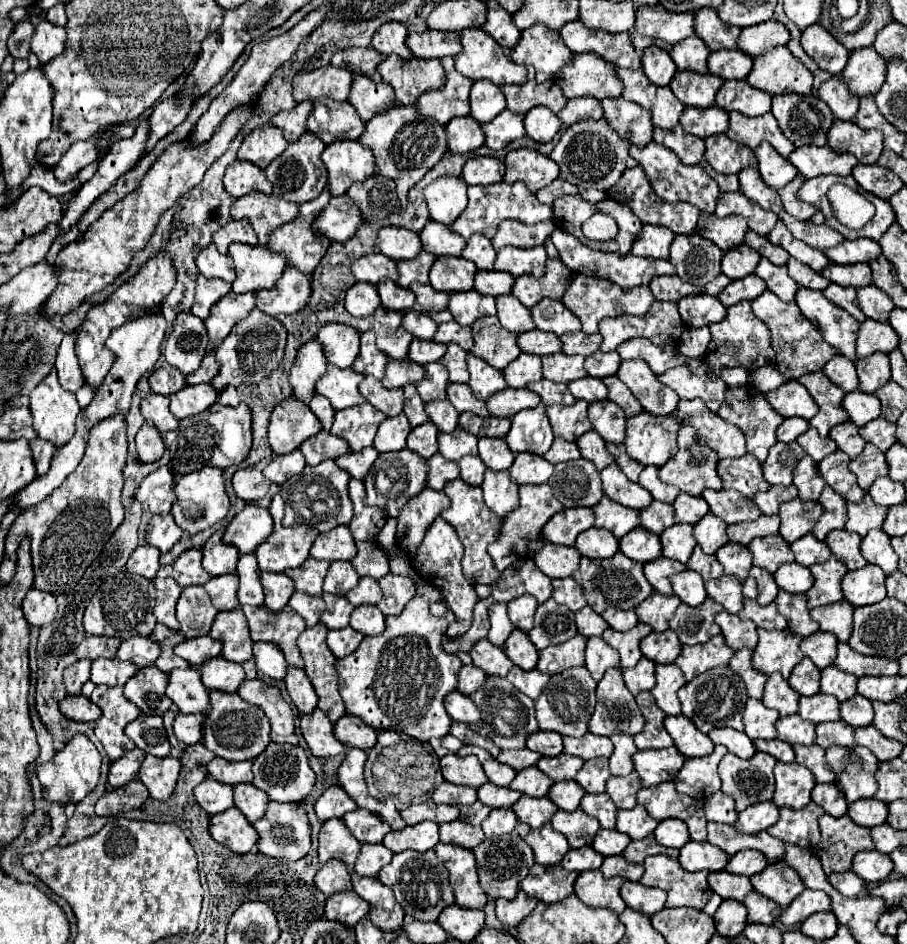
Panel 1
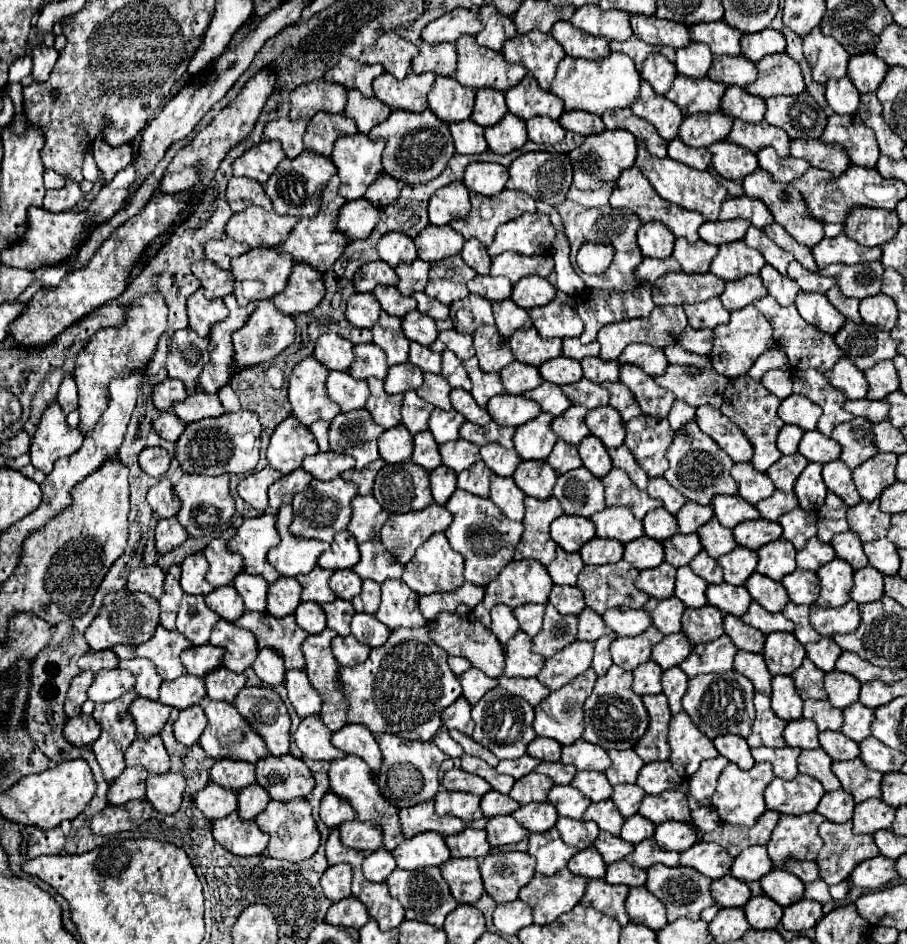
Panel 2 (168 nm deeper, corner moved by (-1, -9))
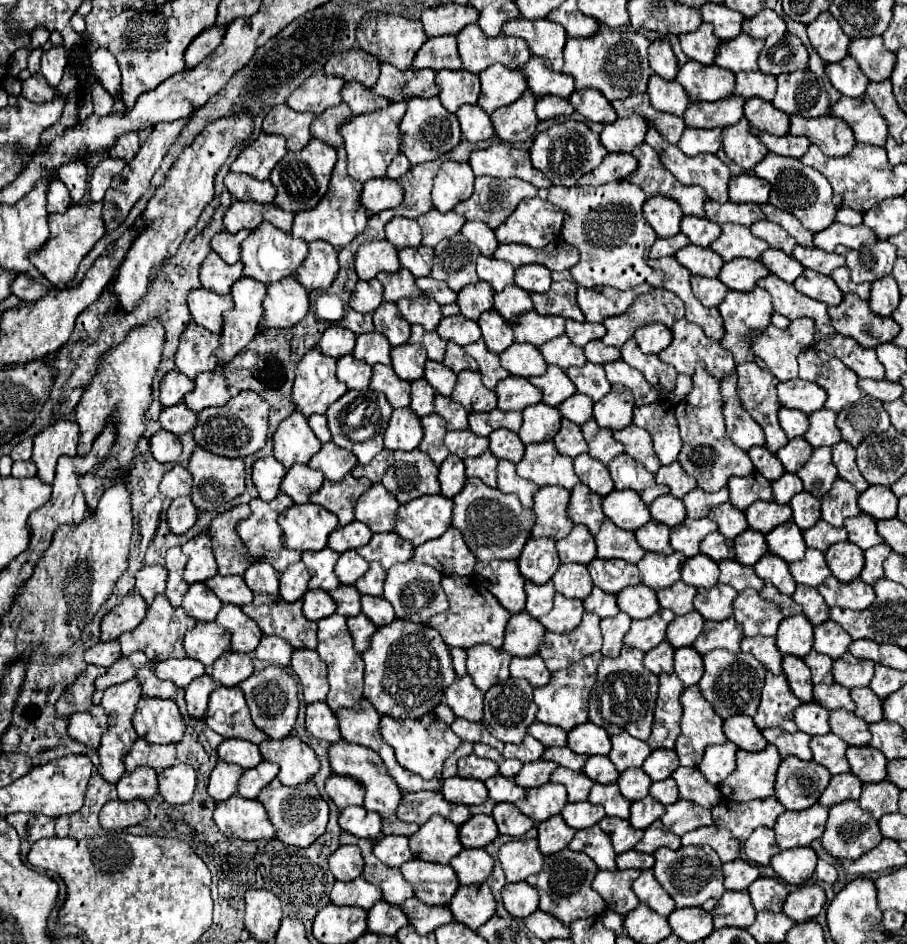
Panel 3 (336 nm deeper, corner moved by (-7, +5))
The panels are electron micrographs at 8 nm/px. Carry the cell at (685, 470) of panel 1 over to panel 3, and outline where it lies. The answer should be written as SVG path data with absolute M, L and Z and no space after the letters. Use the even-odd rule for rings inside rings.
M696 366L696 374L692 376L692 390L690 394L676 404L676 420L680 426L682 436L682 452L678 456L678 462L682 464L684 472L694 476L698 480L698 486L706 492L718 492L726 486L728 478L732 476L748 476L754 472L752 460L748 458L748 452L742 448L736 448L734 442L726 434L724 418L722 418L722 394L720 394L720 380L712 378L704 366Z

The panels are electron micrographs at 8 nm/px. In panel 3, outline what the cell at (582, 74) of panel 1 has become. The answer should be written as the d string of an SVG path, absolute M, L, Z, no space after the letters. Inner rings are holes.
M596 32L592 38L568 38L564 48L564 74L574 76L576 88L596 88L608 102L646 92L652 68L648 66L648 38L640 32Z

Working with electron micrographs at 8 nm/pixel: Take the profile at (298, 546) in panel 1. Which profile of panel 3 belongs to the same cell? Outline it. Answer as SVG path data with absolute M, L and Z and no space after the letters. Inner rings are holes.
M312 502L294 504L278 518L284 532L284 544L292 550L322 550L326 548L328 534L338 528L336 514Z

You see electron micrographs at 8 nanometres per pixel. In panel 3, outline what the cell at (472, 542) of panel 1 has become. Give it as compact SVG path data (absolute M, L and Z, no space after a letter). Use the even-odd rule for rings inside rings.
M468 478L464 490L452 500L452 526L462 532L464 542L476 554L478 560L516 560L520 556L520 550L530 538L536 514L532 510L526 510L516 498L516 494L504 494L496 488L488 488L476 478Z

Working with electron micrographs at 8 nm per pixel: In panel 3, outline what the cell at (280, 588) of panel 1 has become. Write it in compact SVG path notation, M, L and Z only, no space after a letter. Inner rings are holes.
M296 562L296 564L288 566L280 574L280 594L282 594L282 598L286 602L300 600L308 590L308 580L310 580L310 574L308 574L304 562Z

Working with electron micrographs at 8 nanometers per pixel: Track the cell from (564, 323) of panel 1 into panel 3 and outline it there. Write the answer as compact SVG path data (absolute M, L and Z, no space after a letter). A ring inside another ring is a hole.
M562 280L562 282L552 282L550 290L544 294L530 294L534 308L542 316L562 316L562 318L572 318L576 322L584 320L582 310L578 308L576 302L576 284Z

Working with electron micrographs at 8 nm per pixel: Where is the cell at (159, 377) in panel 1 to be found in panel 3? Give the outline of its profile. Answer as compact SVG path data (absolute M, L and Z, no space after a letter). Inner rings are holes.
M178 370L168 372L160 382L160 402L164 408L180 402L188 392L194 390L194 382Z

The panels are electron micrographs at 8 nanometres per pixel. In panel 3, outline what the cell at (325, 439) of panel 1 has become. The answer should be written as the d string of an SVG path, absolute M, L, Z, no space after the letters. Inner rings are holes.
M328 442L328 444L322 444L320 452L310 460L308 466L314 470L320 470L326 480L340 482L356 464L358 464L356 456L336 446L334 442Z

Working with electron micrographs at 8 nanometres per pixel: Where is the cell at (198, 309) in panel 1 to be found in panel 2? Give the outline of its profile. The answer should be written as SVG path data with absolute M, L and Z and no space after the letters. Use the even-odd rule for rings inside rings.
M200 288L188 298L190 328L198 336L208 336L210 326L224 320L226 316L228 316L226 304L222 300L206 300L206 296Z

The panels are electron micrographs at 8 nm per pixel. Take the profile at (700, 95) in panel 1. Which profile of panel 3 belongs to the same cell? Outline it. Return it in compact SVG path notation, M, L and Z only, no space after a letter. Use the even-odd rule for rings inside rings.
M688 60L684 66L680 66L676 80L686 88L692 102L716 102L728 98L734 86L734 74L730 70L724 70L716 64L704 66L694 60Z

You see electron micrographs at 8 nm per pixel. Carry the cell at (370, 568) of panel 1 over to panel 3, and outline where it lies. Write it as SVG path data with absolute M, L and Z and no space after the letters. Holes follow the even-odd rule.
M386 532L386 534L374 534L372 540L366 546L356 548L356 552L368 562L374 562L374 560L380 562L388 570L396 562L412 560L414 546L412 542L400 538L398 534Z

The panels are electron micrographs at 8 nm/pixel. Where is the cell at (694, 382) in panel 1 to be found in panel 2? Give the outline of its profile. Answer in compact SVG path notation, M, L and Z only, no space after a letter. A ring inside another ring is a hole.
M670 364L668 370L654 380L660 388L674 392L678 400L684 400L694 408L708 404L716 410L722 406L722 392L728 382L728 378L716 370L700 370L696 366L678 364Z

